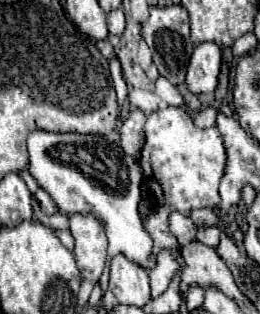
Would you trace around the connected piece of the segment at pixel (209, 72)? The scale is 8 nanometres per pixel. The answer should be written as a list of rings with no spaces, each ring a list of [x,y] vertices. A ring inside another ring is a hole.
[[[214,42],[198,44],[188,64],[188,74],[186,74],[188,90],[196,96],[214,92],[220,74],[220,62],[222,62],[222,54],[220,48],[214,46]]]

